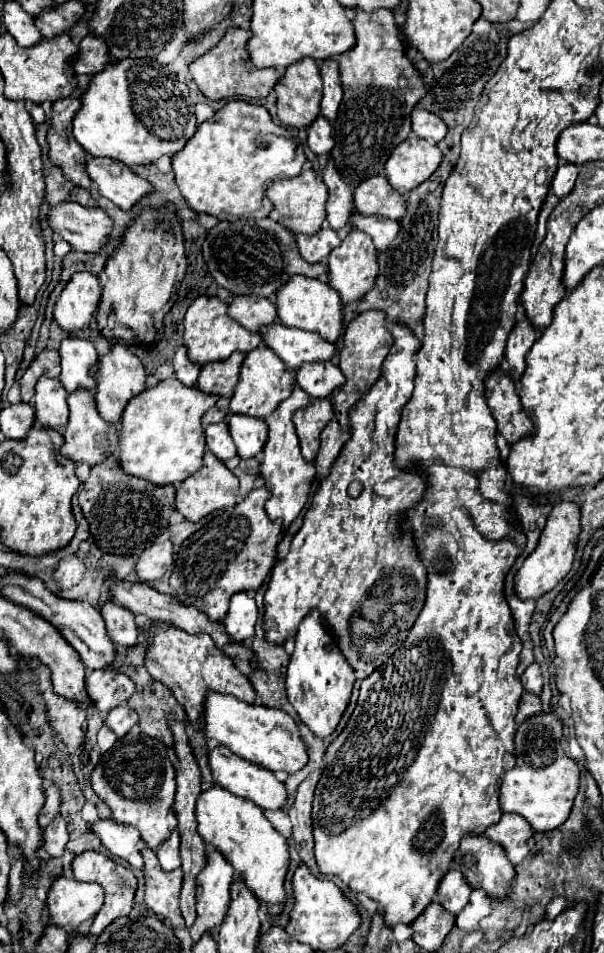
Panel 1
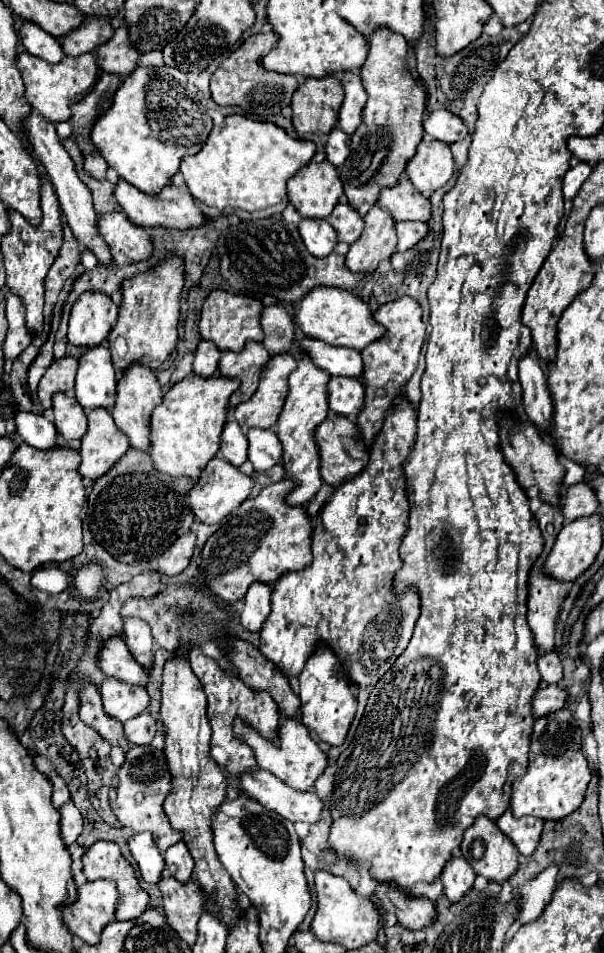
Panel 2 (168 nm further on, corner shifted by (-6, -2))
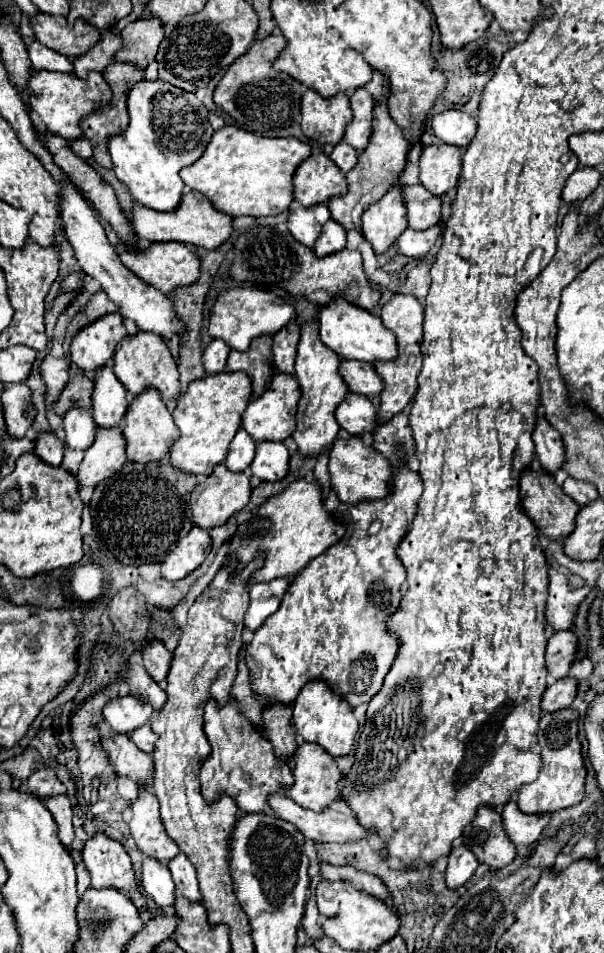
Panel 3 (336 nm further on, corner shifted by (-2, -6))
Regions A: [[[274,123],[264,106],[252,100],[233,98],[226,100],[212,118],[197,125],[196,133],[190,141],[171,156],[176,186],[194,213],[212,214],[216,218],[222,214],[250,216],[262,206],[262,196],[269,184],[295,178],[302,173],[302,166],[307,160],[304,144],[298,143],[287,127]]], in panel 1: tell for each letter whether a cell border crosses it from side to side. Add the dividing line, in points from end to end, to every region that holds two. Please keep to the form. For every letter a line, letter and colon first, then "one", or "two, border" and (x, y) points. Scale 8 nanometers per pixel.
A: one

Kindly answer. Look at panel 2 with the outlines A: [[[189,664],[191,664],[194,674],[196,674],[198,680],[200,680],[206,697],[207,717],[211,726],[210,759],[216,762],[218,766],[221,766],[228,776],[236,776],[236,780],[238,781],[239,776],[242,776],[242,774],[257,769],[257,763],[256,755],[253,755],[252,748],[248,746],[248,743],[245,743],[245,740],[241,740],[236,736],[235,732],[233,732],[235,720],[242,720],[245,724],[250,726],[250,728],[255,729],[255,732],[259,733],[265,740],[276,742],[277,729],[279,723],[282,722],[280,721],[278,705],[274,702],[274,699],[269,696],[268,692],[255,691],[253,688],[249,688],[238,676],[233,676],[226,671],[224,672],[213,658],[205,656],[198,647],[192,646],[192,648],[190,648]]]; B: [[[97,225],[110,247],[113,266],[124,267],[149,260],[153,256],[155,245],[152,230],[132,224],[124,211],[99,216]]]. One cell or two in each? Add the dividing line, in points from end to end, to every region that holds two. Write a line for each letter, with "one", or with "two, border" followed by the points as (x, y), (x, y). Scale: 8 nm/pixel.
A: one
B: one

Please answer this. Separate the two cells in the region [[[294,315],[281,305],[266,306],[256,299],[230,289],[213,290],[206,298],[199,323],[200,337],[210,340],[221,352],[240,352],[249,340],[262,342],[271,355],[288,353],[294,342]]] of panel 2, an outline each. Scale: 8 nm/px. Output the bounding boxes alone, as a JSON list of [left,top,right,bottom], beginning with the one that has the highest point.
[[199,289,265,352],[260,304,296,355]]

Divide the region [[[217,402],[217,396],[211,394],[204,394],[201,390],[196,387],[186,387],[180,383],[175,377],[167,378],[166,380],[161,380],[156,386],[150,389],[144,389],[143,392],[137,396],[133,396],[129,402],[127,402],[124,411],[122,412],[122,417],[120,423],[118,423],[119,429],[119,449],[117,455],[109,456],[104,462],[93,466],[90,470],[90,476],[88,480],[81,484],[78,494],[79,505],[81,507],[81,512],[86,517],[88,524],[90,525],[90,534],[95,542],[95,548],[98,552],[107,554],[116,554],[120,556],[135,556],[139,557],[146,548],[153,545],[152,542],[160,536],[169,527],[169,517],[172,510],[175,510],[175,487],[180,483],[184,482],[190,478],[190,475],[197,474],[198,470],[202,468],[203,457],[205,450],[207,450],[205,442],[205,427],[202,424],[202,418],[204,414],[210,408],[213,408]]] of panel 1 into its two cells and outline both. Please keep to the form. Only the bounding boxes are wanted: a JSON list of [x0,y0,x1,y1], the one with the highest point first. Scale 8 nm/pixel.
[[116,377,217,486],[78,455,175,557]]

